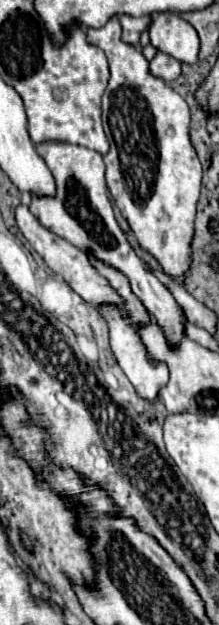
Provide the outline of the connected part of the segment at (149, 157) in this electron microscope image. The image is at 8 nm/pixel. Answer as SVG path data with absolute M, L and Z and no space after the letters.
M112 17L100 29L88 29L88 43L100 47L110 63L110 81L102 97L102 123L110 143L110 151L104 155L108 189L116 205L120 207L122 215L126 217L130 229L138 237L140 247L152 253L158 259L158 263L164 267L164 271L180 283L180 275L188 271L188 263L190 263L188 259L190 239L194 233L196 201L200 195L200 179L202 179L202 165L196 157L196 151L192 151L188 139L188 123L190 123L188 105L172 87L168 87L160 77L150 73L148 61L138 47L122 41L122 27L118 17Z

